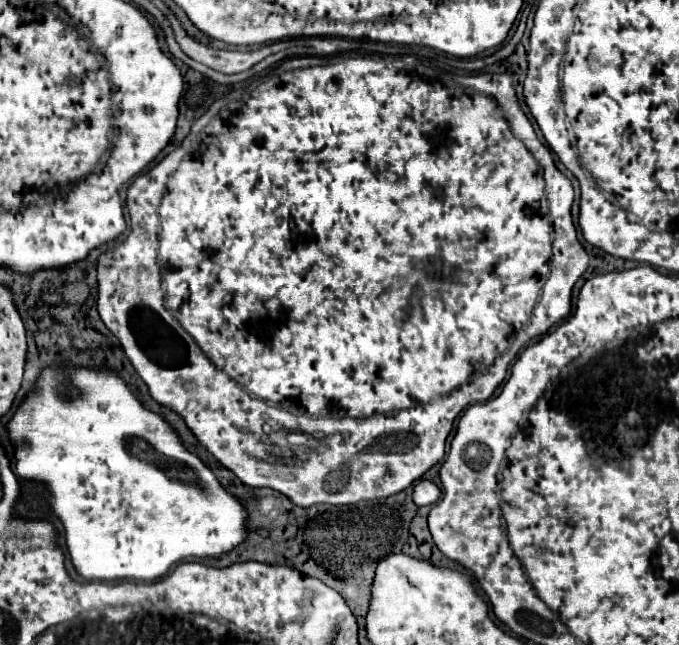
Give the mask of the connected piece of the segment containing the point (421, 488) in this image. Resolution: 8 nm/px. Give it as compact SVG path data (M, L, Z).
M420 479L420 481L414 485L412 497L414 497L414 503L416 503L418 507L422 507L422 505L434 505L434 503L440 499L440 489L438 489L432 481Z

